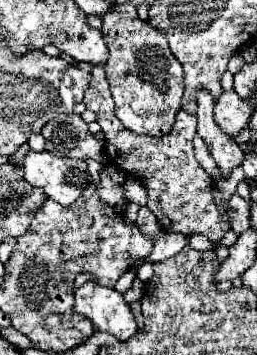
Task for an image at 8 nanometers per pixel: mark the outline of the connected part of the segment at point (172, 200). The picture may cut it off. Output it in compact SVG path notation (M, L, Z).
M101 65L101 73L93 71L93 79L89 83L89 89L85 91L83 103L87 105L89 111L97 113L97 123L101 125L101 131L105 133L105 159L107 159L107 163L117 167L125 175L139 177L143 181L143 187L147 189L147 197L149 197L147 207L159 219L159 223L161 223L161 227L165 231L181 233L185 237L205 235L209 241L217 243L231 229L231 225L227 221L223 221L221 211L215 205L215 199L213 199L213 179L203 171L203 167L195 161L195 155L193 155L193 143L191 141L193 141L193 135L197 132L197 117L195 115L189 115L183 109L179 109L175 125L173 125L173 129L165 137L149 137L149 135L131 133L115 117L113 99L111 99L111 91L109 91L109 85L107 85L107 79L105 79L105 73L103 73L103 65Z

